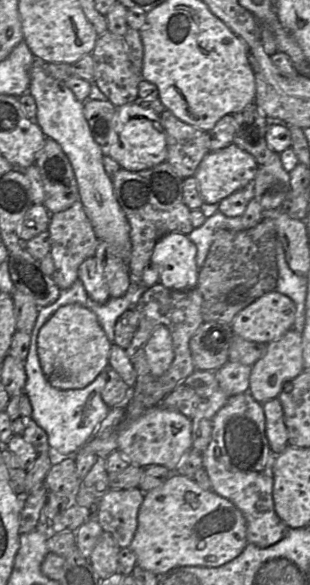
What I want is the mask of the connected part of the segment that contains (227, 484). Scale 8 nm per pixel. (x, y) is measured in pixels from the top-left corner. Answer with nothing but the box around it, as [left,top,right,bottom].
[201,392,288,548]

